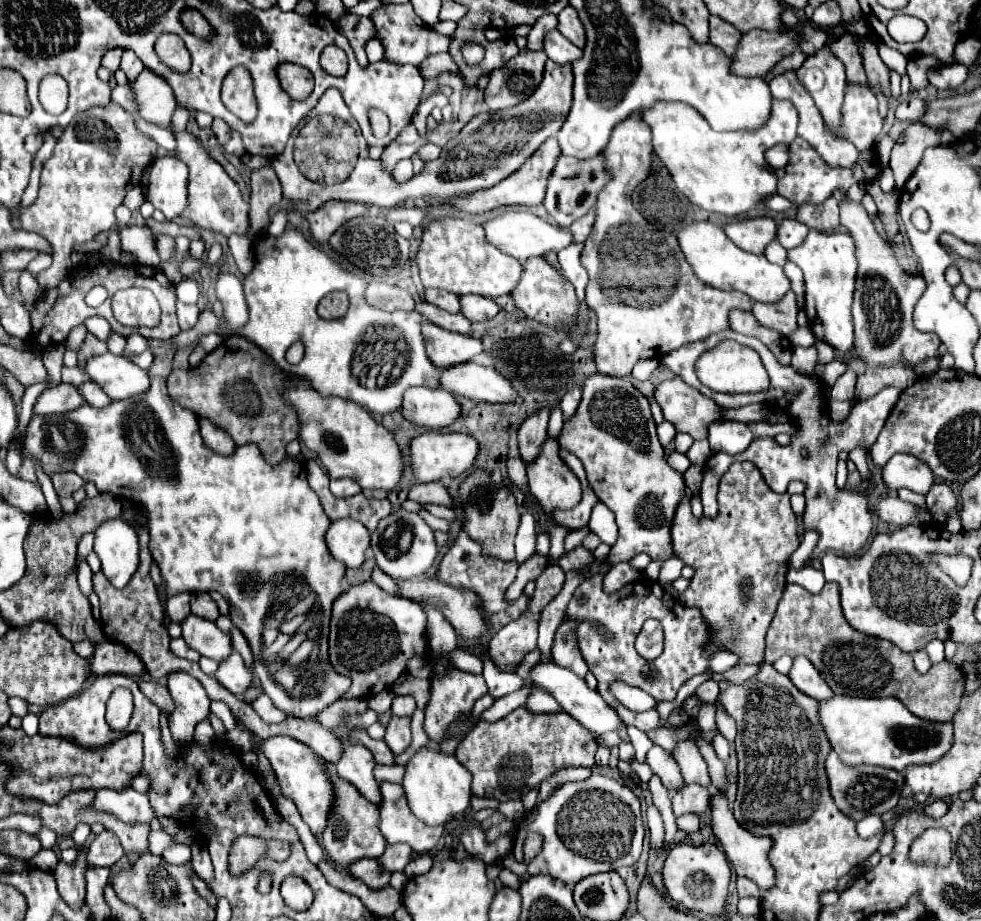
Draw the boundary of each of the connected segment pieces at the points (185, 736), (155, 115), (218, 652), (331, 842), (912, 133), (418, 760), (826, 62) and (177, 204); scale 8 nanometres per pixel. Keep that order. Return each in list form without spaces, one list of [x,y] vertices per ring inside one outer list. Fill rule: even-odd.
[[[174,672],[166,678],[166,688],[174,700],[174,710],[168,716],[168,728],[176,744],[190,744],[194,728],[208,716],[210,698],[202,684],[186,672]]]
[[[144,70],[140,78],[134,82],[134,90],[138,96],[142,118],[166,128],[171,132],[172,117],[176,109],[176,101],[168,84]]]
[[[188,614],[180,622],[180,626],[182,626],[182,638],[202,656],[208,656],[208,658],[220,662],[230,654],[230,650],[232,650],[230,636],[226,632],[222,632],[214,622]]]
[[[332,776],[330,780],[336,788],[336,804],[334,804],[334,812],[328,820],[328,826],[324,830],[322,848],[324,848],[326,856],[340,870],[350,868],[354,862],[358,862],[362,858],[382,856],[386,850],[386,842],[378,830],[378,808],[372,802],[368,802],[350,782],[346,782],[338,776]]]
[[[914,122],[904,130],[904,136],[894,144],[892,156],[890,156],[890,168],[894,172],[898,190],[904,188],[906,180],[912,176],[912,172],[920,164],[924,148],[938,146],[940,132],[942,130],[922,126],[920,122]]]
[[[422,746],[406,762],[406,774],[404,774],[402,786],[404,786],[412,812],[426,824],[434,826],[434,824],[444,824],[452,820],[454,816],[462,814],[468,808],[470,798],[472,798],[470,780],[472,776],[454,756],[444,756],[440,750]]]
[[[824,46],[806,58],[806,62],[796,70],[796,76],[800,76],[800,84],[804,84],[804,88],[812,94],[826,126],[832,132],[838,132],[846,88],[842,62]]]
[[[174,156],[156,158],[150,172],[148,202],[164,212],[166,220],[176,220],[186,206],[188,168]]]

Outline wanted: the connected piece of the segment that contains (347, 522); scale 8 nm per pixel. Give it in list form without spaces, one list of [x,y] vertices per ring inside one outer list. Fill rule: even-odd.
[[[340,518],[330,524],[326,544],[336,560],[348,568],[358,568],[364,562],[364,550],[370,546],[370,532],[352,518]]]

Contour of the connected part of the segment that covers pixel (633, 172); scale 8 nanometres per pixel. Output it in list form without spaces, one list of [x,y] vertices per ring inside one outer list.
[[[640,112],[614,128],[604,150],[604,160],[610,180],[598,192],[596,220],[588,240],[584,242],[580,260],[590,276],[586,304],[598,314],[596,368],[604,374],[626,376],[642,358],[662,358],[684,344],[730,330],[730,310],[738,308],[748,312],[752,308],[752,300],[742,292],[724,292],[698,282],[688,264],[686,282],[620,282],[624,280],[620,274],[626,274],[628,266],[634,266],[636,270],[640,266],[674,264],[678,274],[678,266],[684,264],[684,258],[676,236],[648,224],[648,220],[644,220],[644,216],[632,206],[632,190],[652,174],[654,160],[650,128],[640,120]]]

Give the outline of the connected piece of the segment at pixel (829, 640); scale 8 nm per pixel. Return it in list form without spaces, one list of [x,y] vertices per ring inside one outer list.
[[[828,582],[820,594],[812,596],[798,584],[788,584],[778,604],[776,616],[766,636],[766,660],[772,664],[782,654],[808,656],[834,694],[860,698],[898,698],[914,716],[932,722],[952,722],[964,692],[962,670],[944,660],[934,664],[926,674],[918,674],[912,654],[902,652],[892,642],[852,630],[842,616],[838,586]]]

